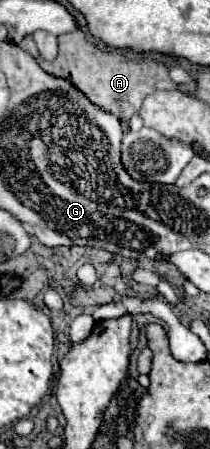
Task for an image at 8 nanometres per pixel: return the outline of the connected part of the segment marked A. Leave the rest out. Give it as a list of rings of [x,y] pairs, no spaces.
[[[78,30],[68,32],[68,34],[60,34],[58,40],[60,40],[60,52],[58,52],[58,58],[54,62],[44,62],[38,56],[36,46],[32,42],[32,36],[26,36],[20,42],[20,46],[22,46],[22,50],[36,56],[36,62],[40,64],[42,70],[46,70],[48,74],[52,74],[56,78],[70,80],[94,106],[98,106],[106,112],[112,112],[114,116],[118,116],[124,122],[128,122],[132,116],[140,114],[142,100],[148,94],[152,94],[154,90],[176,90],[178,88],[170,80],[168,68],[164,64],[158,64],[154,60],[132,62],[122,52],[102,52],[94,44],[90,44],[84,38],[84,34]]]

